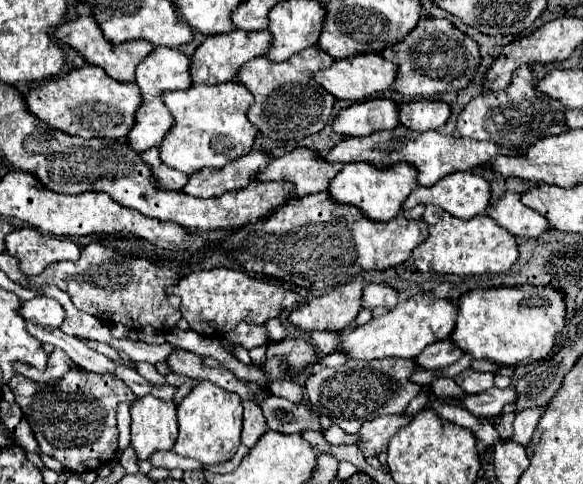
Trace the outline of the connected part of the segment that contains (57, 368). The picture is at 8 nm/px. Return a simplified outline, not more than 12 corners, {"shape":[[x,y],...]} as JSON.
{"shape":[[54,348],[44,374],[20,366],[20,374],[36,382],[52,384],[70,368],[76,368],[66,352]]}

